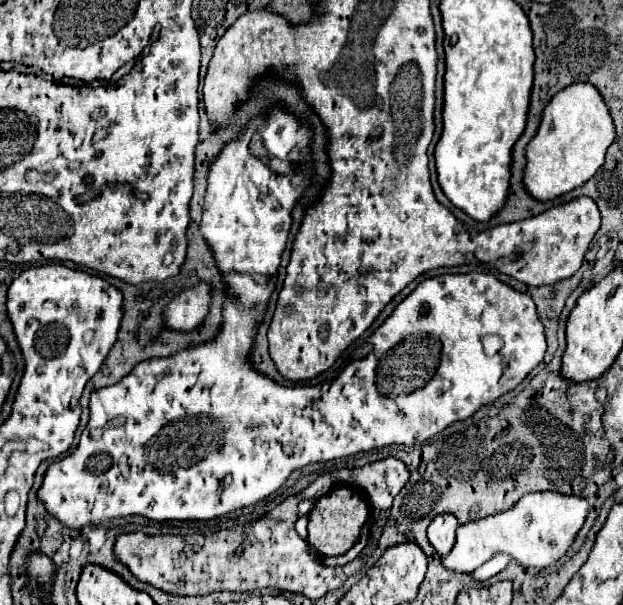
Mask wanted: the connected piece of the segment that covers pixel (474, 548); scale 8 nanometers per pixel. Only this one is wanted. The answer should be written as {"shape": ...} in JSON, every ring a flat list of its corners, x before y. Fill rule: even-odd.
{"shape":[[542,491,522,497,520,503,516,503,510,511,502,511,492,517,470,521,460,527,454,515,446,515,446,513,436,515,428,525,428,539,432,547,440,555,444,555,442,565,452,571,472,573,476,567,486,563,496,553,510,553,512,559,524,565,526,569,542,571,544,567,556,563,568,551,574,537,582,529,586,515,588,515,588,501,584,497,576,497,576,495,568,497,552,491]]}

